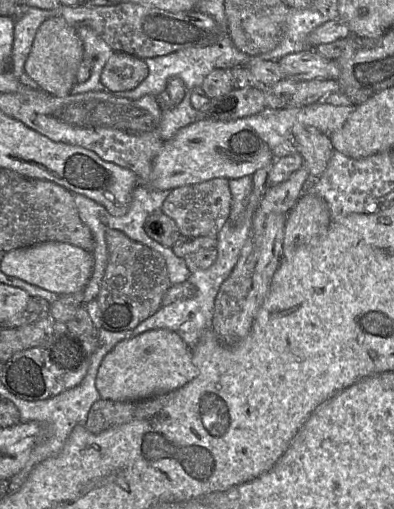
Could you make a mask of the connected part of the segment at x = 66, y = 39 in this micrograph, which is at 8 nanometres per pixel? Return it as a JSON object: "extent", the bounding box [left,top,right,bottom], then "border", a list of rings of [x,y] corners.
{"extent":[24,16,83,97],"border":[[[61,16],[47,18],[38,28],[32,48],[24,64],[24,72],[31,77],[39,89],[57,97],[71,94],[76,74],[83,59],[83,44],[77,28],[69,25]]]}

